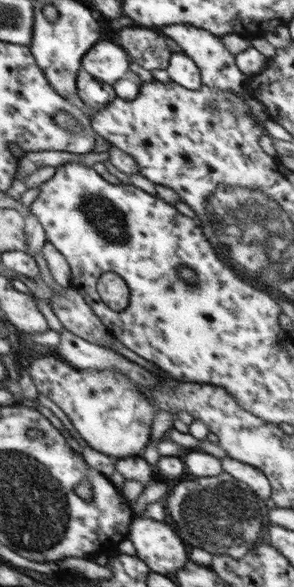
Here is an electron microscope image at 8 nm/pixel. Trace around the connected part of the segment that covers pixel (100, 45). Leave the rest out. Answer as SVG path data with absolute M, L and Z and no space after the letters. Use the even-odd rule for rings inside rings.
M109 40L99 41L84 54L82 69L94 78L113 85L116 80L130 75L131 62L126 53L118 43Z

